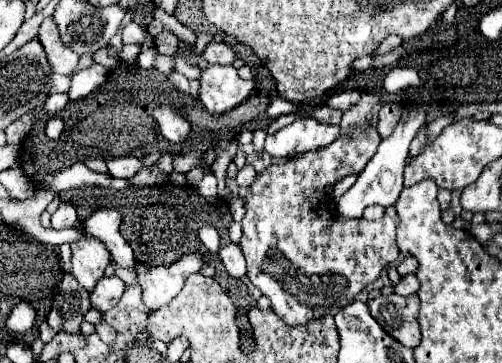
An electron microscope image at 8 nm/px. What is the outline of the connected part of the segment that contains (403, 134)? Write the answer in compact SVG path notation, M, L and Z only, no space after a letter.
M404 109L402 119L394 127L392 135L380 141L378 151L374 153L374 157L368 161L368 165L364 167L364 171L358 173L358 181L336 201L336 215L340 217L340 221L362 217L362 211L368 205L382 205L384 209L388 209L388 207L392 207L396 203L396 199L398 199L398 195L400 195L400 191L404 187L402 185L404 183L402 171L406 167L410 141L414 139L414 135L418 133L418 129L424 127L424 125L426 125L426 113L424 113L424 109Z

